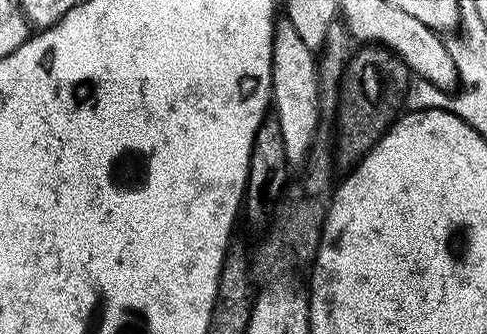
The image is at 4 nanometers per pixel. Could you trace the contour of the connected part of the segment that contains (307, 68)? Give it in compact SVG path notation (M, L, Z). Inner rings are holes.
M285 17L273 28L273 97L271 100L275 118L279 121L279 129L283 129L283 149L287 149L287 161L290 168L297 169L304 164L316 137L320 123L320 87L317 80L317 62L314 48L303 45L295 25Z

